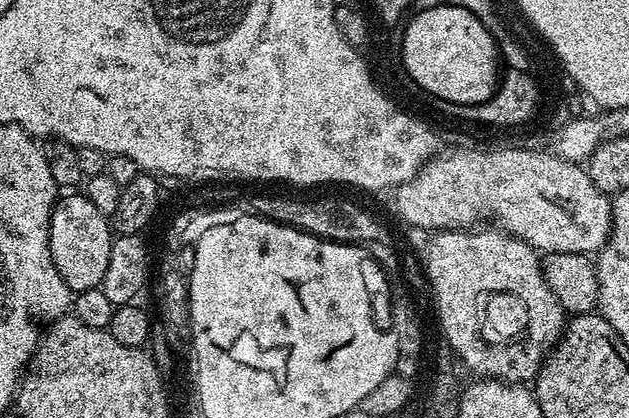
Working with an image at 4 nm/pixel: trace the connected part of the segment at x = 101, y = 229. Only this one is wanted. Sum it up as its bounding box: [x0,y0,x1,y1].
[49,193,115,292]

